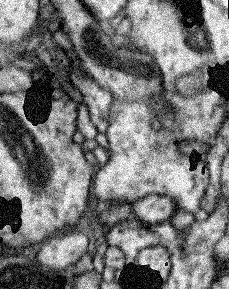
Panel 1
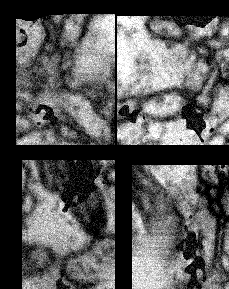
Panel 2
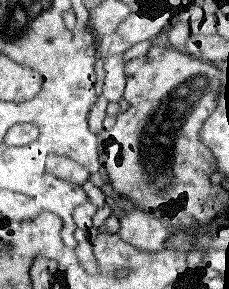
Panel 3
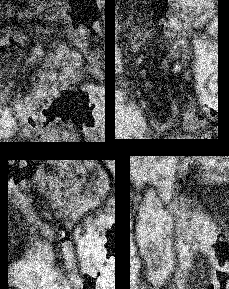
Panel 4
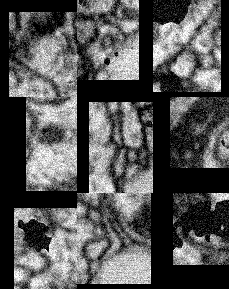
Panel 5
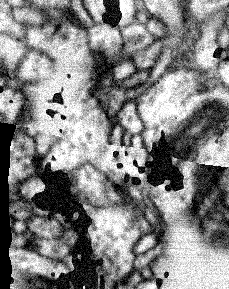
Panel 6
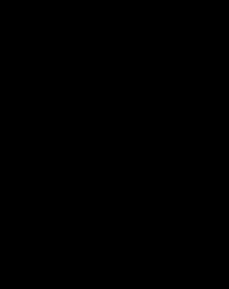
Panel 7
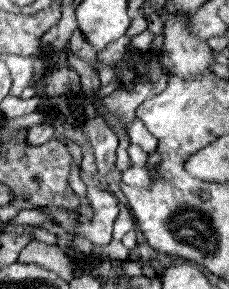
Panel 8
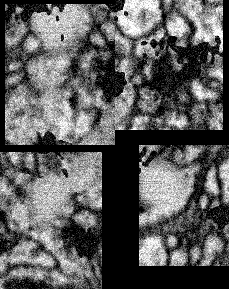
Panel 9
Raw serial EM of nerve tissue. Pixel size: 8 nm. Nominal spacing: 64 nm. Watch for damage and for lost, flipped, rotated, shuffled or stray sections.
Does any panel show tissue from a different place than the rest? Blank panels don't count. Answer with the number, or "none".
4

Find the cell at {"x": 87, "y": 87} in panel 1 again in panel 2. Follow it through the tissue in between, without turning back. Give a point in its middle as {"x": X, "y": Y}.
{"x": 75, "y": 105}

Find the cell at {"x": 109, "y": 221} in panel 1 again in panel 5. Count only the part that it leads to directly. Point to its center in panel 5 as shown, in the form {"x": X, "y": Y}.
{"x": 69, "y": 217}

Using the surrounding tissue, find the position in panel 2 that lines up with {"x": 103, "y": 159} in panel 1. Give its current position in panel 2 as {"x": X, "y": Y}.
{"x": 228, "y": 206}

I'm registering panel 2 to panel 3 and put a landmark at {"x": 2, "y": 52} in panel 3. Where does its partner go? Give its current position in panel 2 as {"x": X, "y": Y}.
{"x": 98, "y": 235}

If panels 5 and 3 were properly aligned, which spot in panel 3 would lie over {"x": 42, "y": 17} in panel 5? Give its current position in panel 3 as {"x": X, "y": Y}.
{"x": 28, "y": 3}

